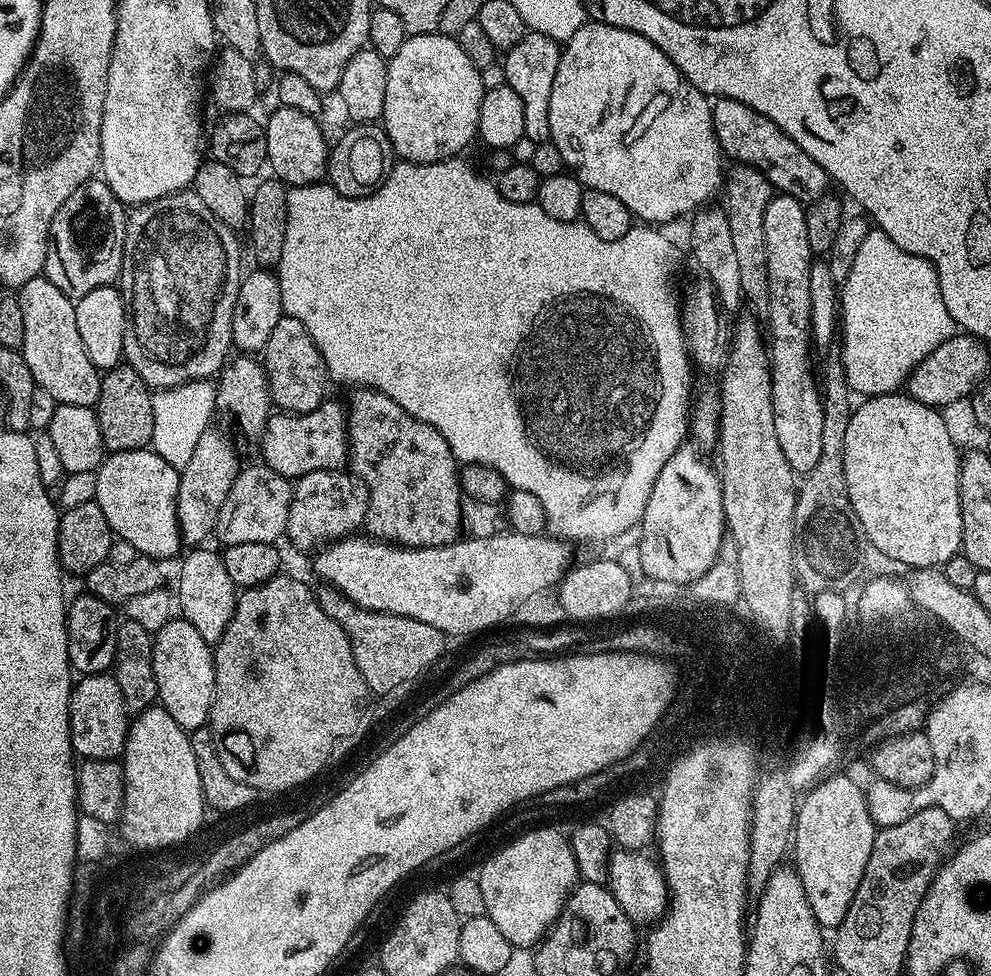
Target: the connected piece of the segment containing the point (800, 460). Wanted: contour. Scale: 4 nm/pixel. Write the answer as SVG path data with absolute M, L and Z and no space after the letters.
M783 194L773 195L770 206L766 206L766 266L768 267L768 277L770 278L770 310L768 311L766 317L766 324L770 326L768 329L770 335L770 359L772 361L772 401L774 402L774 430L778 433L778 442L782 446L782 454L786 454L786 462L790 462L792 471L797 474L803 474L814 470L814 466L818 466L818 454L822 454L822 410L824 409L824 401L822 399L821 389L818 387L818 380L812 377L812 364L808 361L808 348L810 349L810 337L812 335L812 323L810 322L810 270L812 269L812 262L814 259L814 253L812 247L810 246L810 238L808 237L808 231L806 230L806 208L805 205L801 204L800 201L793 198L793 196L785 196Z

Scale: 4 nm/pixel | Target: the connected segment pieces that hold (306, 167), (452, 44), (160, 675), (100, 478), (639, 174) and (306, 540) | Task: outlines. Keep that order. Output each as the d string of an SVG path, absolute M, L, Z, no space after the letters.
M276 106L264 124L266 150L268 151L267 167L272 168L271 175L283 180L293 188L307 184L319 184L328 175L329 141L324 141L324 132L320 129L319 119L301 110Z
M418 34L417 36L409 35L402 42L402 46L398 47L398 52L388 60L388 73L386 74L386 102L384 103L384 115L382 117L382 129L392 145L392 151L401 161L409 164L433 164L439 160L451 160L459 157L460 152L473 139L477 139L478 133L478 110L482 106L482 98L485 90L480 77L480 69L474 66L474 62L470 62L470 58L466 58L466 50L462 50L459 39L451 36L443 36L442 34Z
M182 618L168 620L166 626L162 626L162 630L158 630L152 637L152 661L154 682L158 682L159 707L164 708L166 714L170 714L170 718L174 718L174 722L178 722L178 726L186 730L205 727L212 714L212 699L216 689L216 661L213 649L202 638L202 634L198 634L198 630L194 630L194 626L190 626L190 622Z
M151 448L109 453L97 468L94 499L110 524L113 535L134 546L136 552L161 562L182 549L177 520L180 471Z
M585 22L569 40L563 41L558 74L554 74L554 87L550 90L550 134L552 135L550 143L558 146L564 159L564 167L569 173L574 174L585 188L614 194L614 198L621 200L626 205L626 210L630 210L637 221L648 226L665 226L664 224L686 215L687 212L692 214L703 209L709 203L707 200L715 192L717 195L721 191L722 181L726 176L725 161L722 159L720 143L714 132L712 104L709 97L685 80L678 66L674 66L674 62L670 62L670 58L658 46L654 46L654 42L642 38L642 34L618 26Z
M318 470L295 481L292 504L288 508L286 536L300 548L316 550L331 544L334 540L343 540L345 536L353 535L367 517L368 488L360 481L359 476L344 470Z

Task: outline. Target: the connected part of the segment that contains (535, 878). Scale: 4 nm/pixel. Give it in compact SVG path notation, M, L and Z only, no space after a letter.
M536 828L533 832L524 832L517 840L509 842L505 848L500 848L478 871L478 879L482 886L482 899L486 901L484 915L498 926L506 937L506 942L512 944L513 949L535 949L540 941L552 931L555 923L564 911L568 895L578 883L578 873L572 845L569 837L564 836L556 828Z

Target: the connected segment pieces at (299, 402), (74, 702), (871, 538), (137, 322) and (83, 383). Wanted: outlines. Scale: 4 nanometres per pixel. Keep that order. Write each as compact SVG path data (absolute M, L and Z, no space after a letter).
M283 316L270 333L270 342L266 342L262 353L262 365L268 378L271 403L282 412L309 412L320 407L320 403L329 395L330 377L328 367L310 338L310 330L293 316Z
M111 674L80 676L75 681L68 707L72 750L85 760L114 760L124 755L130 710L118 690L116 677Z
M907 394L870 396L860 403L855 405L852 417L850 418L850 427L846 430L844 469L846 470L848 497L854 506L854 514L858 514L860 526L864 529L866 540L873 543L878 550L882 550L882 553L904 564L905 569L939 569L950 558L958 555L964 543L964 539L962 538L962 506L960 505L960 462L962 456L961 453L956 453L956 444L952 441L952 432L948 429L947 422L940 417L943 415L937 409L926 406L920 400L914 400Z
M193 190L172 192L157 200L137 204L127 217L124 261L118 281L128 314L128 325L124 331L127 363L138 370L152 390L215 377L225 367L228 352L233 351L234 306L238 302L242 279L237 233L216 218Z
M41 274L18 289L18 299L26 334L22 351L26 366L30 366L30 374L34 374L36 387L46 390L57 404L95 406L100 393L101 373L94 362L90 362L86 346L82 346L73 297L62 294L54 282Z

